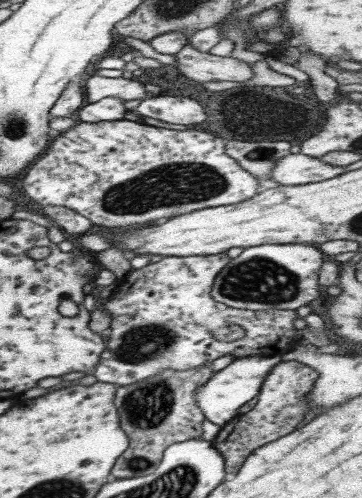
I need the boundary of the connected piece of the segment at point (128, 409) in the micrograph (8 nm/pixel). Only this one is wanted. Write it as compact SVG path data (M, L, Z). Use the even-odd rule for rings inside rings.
M210 363L184 371L163 369L149 378L130 385L116 386L115 405L119 427L128 438L128 447L112 465L112 479L128 479L152 473L158 465L162 452L169 445L198 439L202 433L205 417L196 405L196 390L213 374Z

